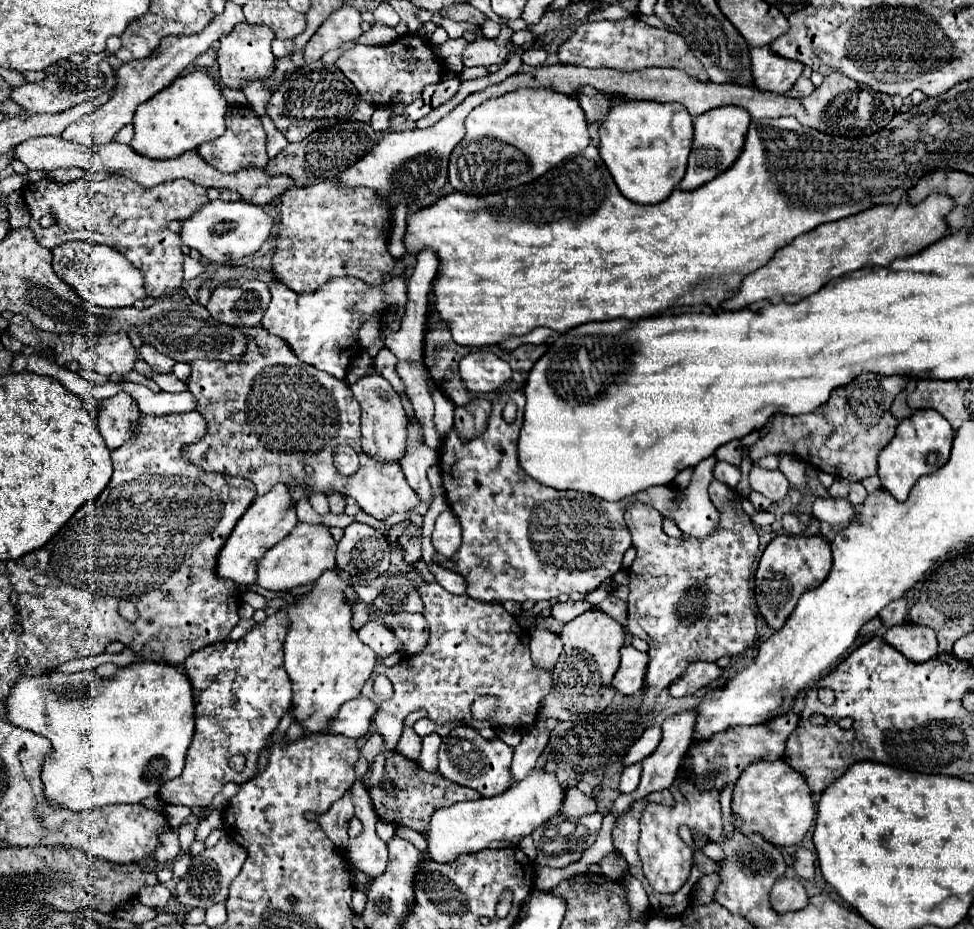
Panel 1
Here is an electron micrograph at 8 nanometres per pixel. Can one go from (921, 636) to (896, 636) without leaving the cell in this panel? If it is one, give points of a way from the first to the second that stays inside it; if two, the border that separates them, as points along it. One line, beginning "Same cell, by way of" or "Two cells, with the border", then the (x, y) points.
Same cell, by way of (909, 633)

